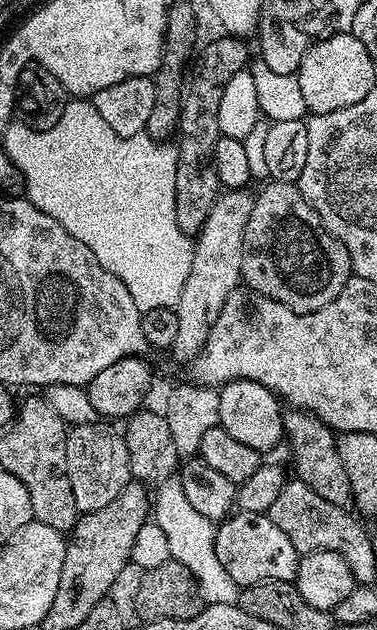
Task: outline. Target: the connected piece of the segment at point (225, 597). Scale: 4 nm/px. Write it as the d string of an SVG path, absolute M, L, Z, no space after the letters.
M162 490L155 491L152 496L152 508L153 523L162 525L164 538L168 538L171 560L183 564L188 569L198 584L203 601L206 604L237 604L239 585L234 584L232 578L228 578L228 570L224 570L224 566L220 566L220 558L216 558L215 521L198 513L181 491L167 500Z

